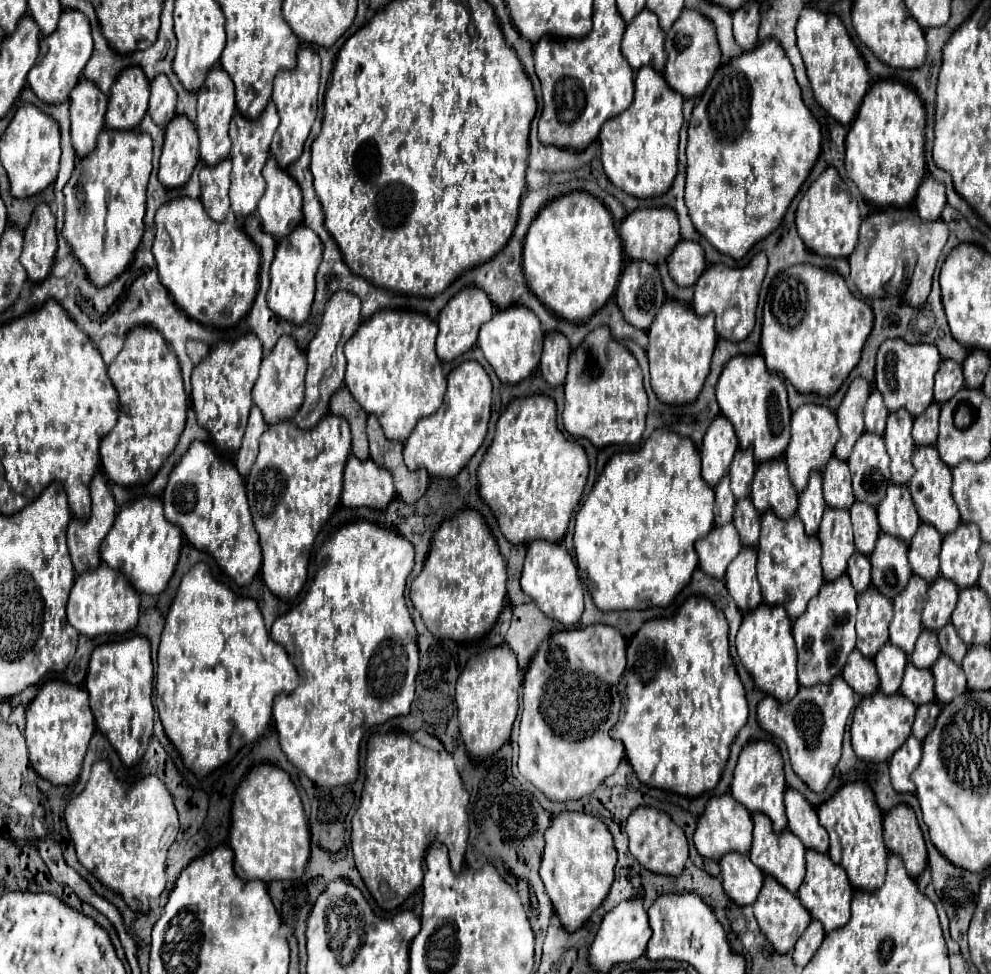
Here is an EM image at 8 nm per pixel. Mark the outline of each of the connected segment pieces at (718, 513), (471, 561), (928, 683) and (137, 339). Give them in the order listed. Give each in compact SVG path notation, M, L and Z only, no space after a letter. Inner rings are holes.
M722 477L722 481L714 487L714 493L716 493L714 523L724 525L724 523L732 521L732 511L734 511L734 503L736 503L736 497L732 495L732 489L730 489L730 479Z
M464 509L440 525L424 569L410 587L410 599L434 637L472 641L492 629L506 603L506 561L478 511Z
M908 663L900 691L914 705L932 701L934 699L934 677L932 677L930 669L918 669L912 663Z
M138 325L126 335L122 351L108 367L108 377L112 379L112 383L120 395L120 417L118 417L116 427L100 443L100 461L102 461L102 467L112 483L124 485L124 487L140 485L140 483L150 481L158 473L158 469L162 467L166 457L176 447L180 433L184 429L188 405L186 405L186 393L184 393L184 385L182 385L180 365L178 365L174 351L170 351L168 343L154 327Z

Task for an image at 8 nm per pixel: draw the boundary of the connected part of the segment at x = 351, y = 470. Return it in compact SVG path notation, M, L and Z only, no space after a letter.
M354 455L348 457L342 485L342 505L346 507L372 507L386 509L394 499L392 475L372 459L358 461Z

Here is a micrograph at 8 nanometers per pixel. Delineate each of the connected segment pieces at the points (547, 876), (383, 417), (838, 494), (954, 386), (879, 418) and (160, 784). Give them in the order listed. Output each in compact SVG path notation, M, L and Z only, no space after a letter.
M562 811L560 815L552 817L550 827L544 833L544 841L546 847L540 865L540 877L562 925L568 931L576 931L604 901L614 881L614 839L610 837L606 825L598 821L598 817Z
M378 311L346 341L346 387L352 397L374 413L390 441L406 441L414 425L438 411L446 393L446 377L434 351L438 325L414 313Z
M832 457L826 463L822 475L824 475L826 505L834 507L834 509L850 509L850 505L854 503L854 493L852 493L850 469L848 469L846 461Z
M944 359L934 379L934 401L942 405L950 397L954 397L962 387L964 387L962 367L952 359Z
M874 389L870 393L866 405L864 405L864 425L866 425L866 431L882 435L884 427L886 427L886 417L888 417L888 409L884 405L884 397L882 397L882 393L878 393Z
M98 761L92 765L84 791L70 799L64 819L76 847L78 861L106 887L118 891L134 911L148 911L150 901L158 899L166 887L166 857L178 835L178 811L164 781L158 775L148 775L140 779L140 783L128 785L114 777L108 761Z

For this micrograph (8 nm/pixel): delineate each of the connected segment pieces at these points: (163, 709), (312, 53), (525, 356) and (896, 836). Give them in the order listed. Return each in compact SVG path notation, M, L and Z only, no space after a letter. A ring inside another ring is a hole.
M196 563L180 581L174 603L170 605L162 641L158 649L158 713L168 739L176 745L186 765L204 777L222 767L238 749L264 733L272 717L272 701L278 693L290 693L298 685L298 671L290 655L278 645L264 627L258 603L250 597L236 597L226 585L216 583L206 563Z
M304 45L298 51L298 65L292 71L282 71L274 79L272 101L280 115L280 125L276 129L276 137L272 139L270 151L276 155L278 165L286 169L292 161L296 161L302 151L304 143L310 135L312 123L316 119L316 95L318 95L318 81L320 81L320 57L312 45Z
M510 307L494 313L492 319L482 325L478 345L502 383L520 383L538 367L542 355L542 339L544 333L536 313L526 307Z
M904 803L896 805L894 809L890 809L884 815L884 843L890 849L890 853L898 853L904 859L906 871L910 873L912 879L916 879L924 871L924 867L926 867L926 845L924 845L922 831L918 827L916 815L914 815L910 805L904 805Z

